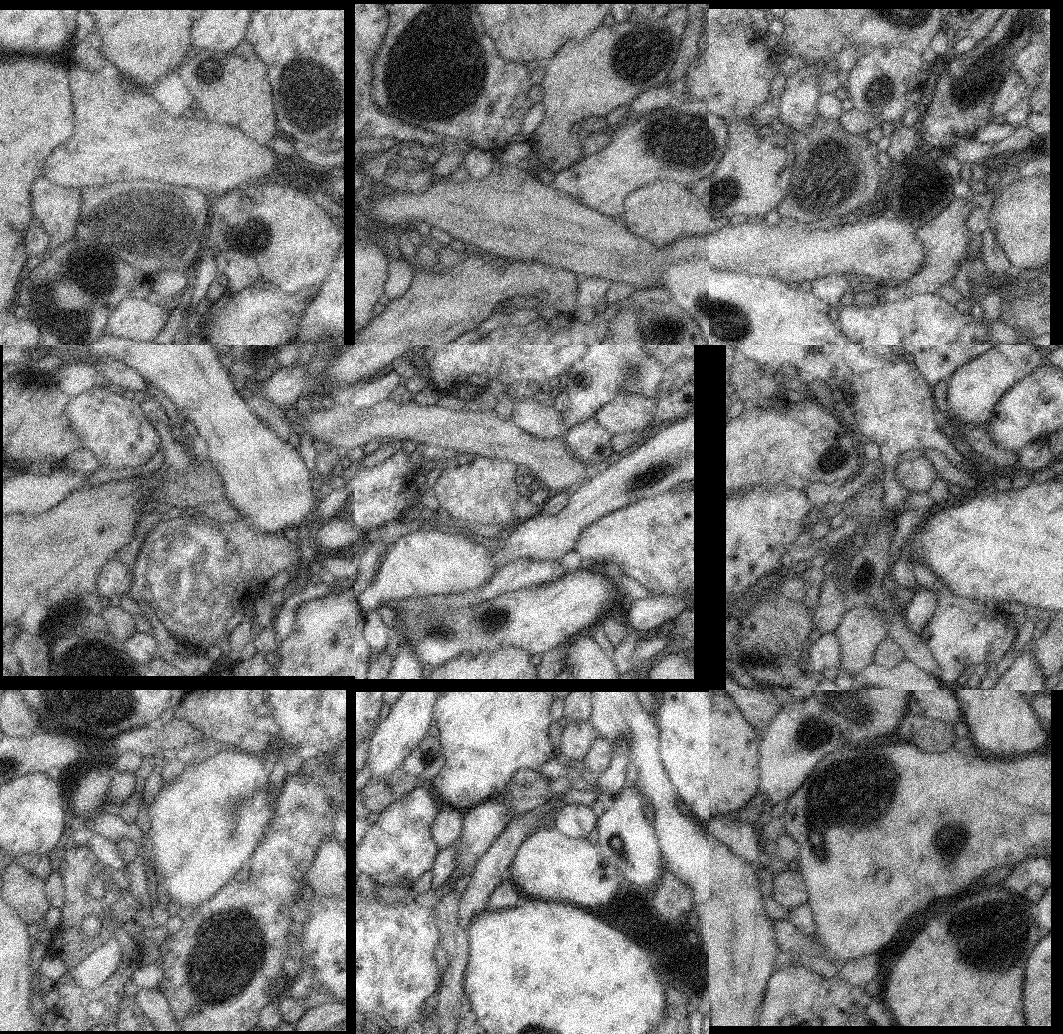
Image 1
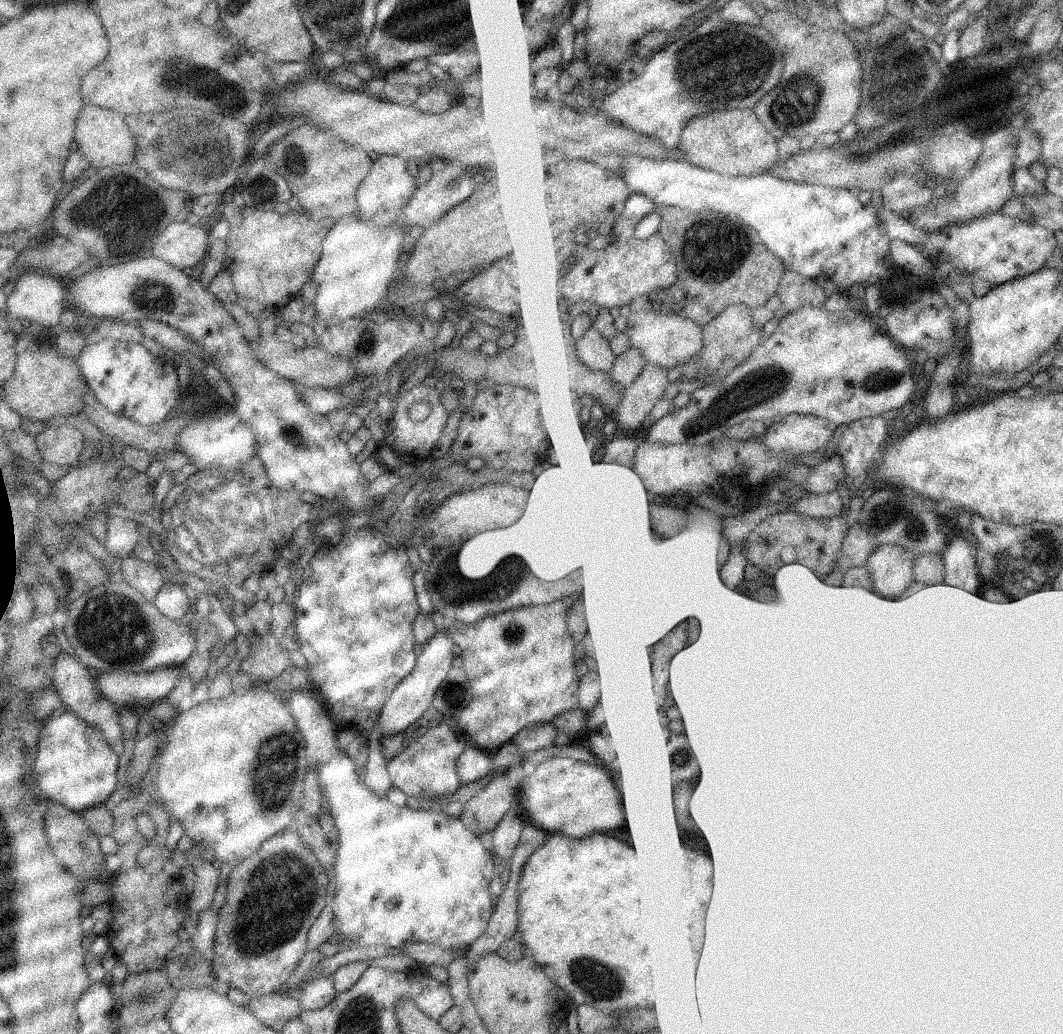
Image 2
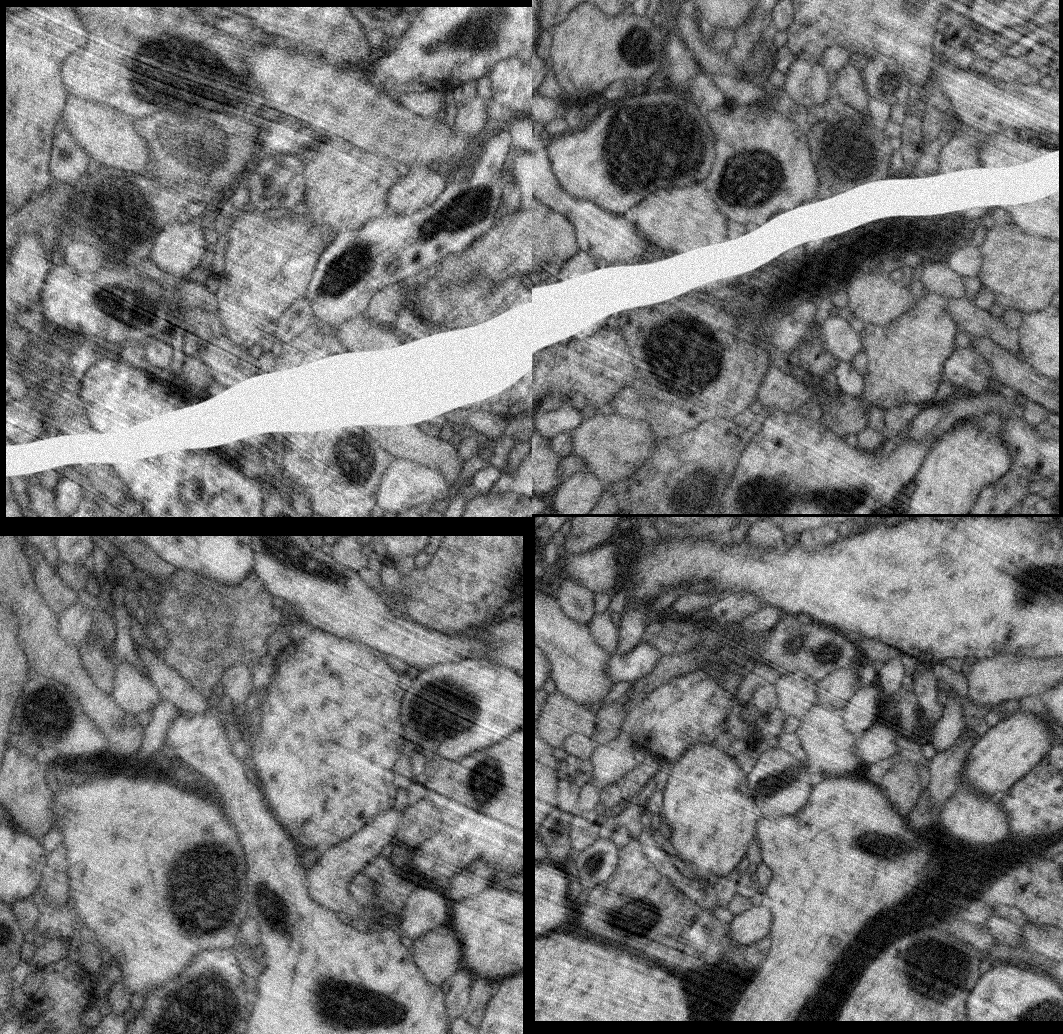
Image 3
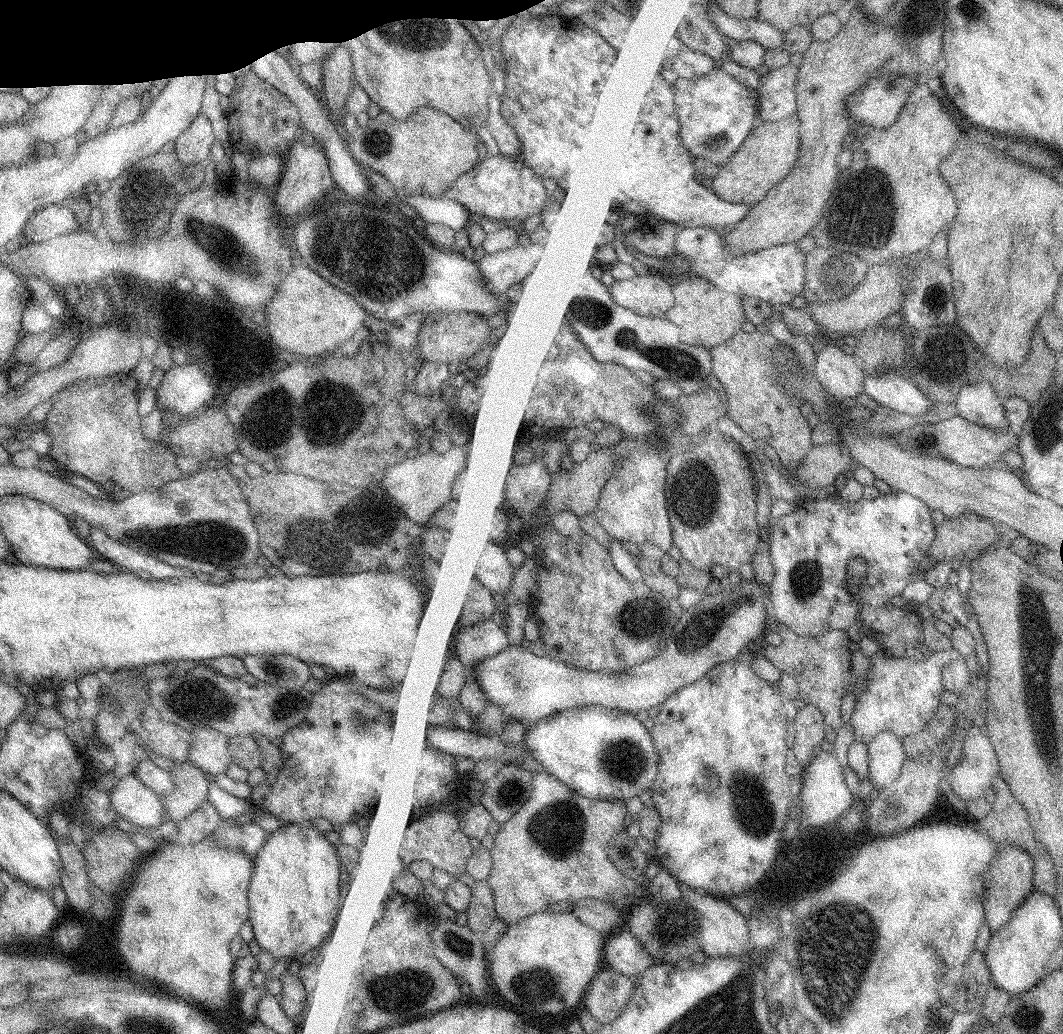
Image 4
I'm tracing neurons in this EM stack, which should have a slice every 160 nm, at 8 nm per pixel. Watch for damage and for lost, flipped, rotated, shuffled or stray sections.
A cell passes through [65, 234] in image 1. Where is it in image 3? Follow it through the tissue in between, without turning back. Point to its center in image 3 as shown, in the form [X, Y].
[108, 136]

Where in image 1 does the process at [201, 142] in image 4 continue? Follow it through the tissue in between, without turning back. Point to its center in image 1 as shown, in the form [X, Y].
[797, 108]

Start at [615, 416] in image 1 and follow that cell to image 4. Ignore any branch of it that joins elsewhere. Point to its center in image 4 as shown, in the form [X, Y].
[422, 485]

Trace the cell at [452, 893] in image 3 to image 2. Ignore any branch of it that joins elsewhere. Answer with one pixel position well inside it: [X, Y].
[541, 735]

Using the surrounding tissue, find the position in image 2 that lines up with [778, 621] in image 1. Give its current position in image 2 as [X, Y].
[830, 540]

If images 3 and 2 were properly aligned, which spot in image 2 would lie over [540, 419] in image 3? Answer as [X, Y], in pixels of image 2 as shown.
[580, 307]

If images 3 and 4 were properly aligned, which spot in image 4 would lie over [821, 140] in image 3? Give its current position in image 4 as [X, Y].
[171, 204]

